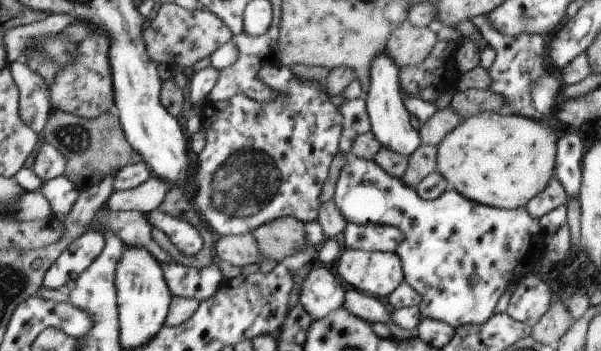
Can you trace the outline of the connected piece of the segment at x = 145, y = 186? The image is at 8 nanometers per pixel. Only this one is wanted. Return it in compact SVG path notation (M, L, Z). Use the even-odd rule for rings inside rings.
M151 175L132 189L114 190L106 201L110 211L137 211L145 214L157 208L172 187L166 180Z

